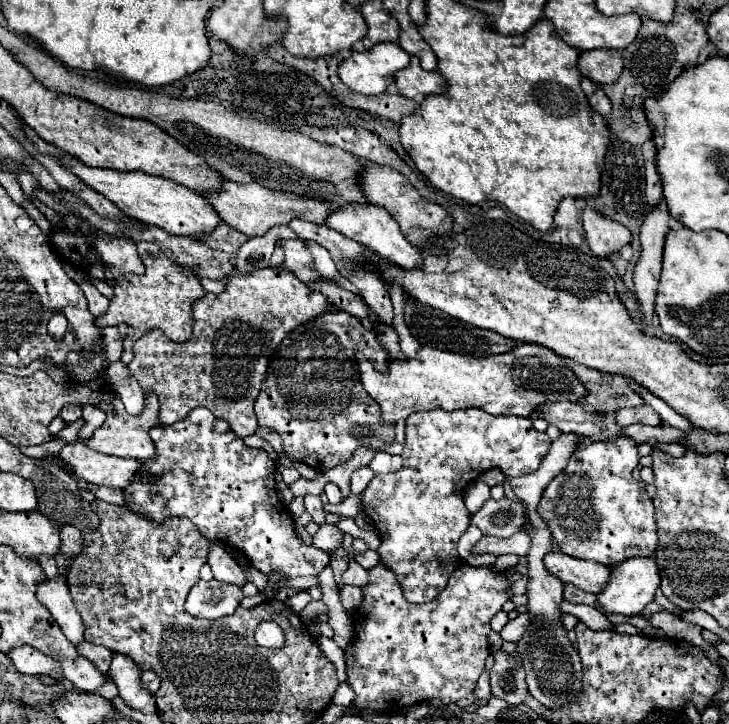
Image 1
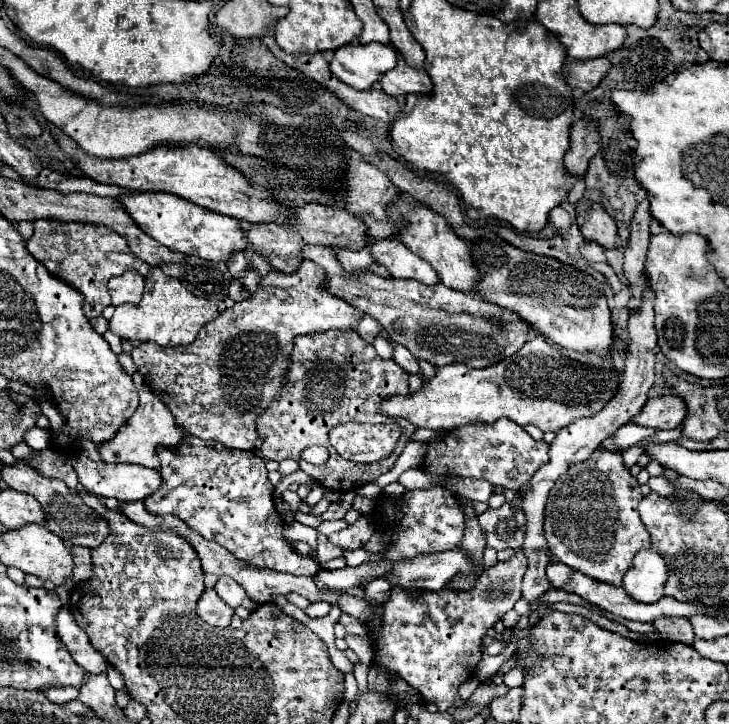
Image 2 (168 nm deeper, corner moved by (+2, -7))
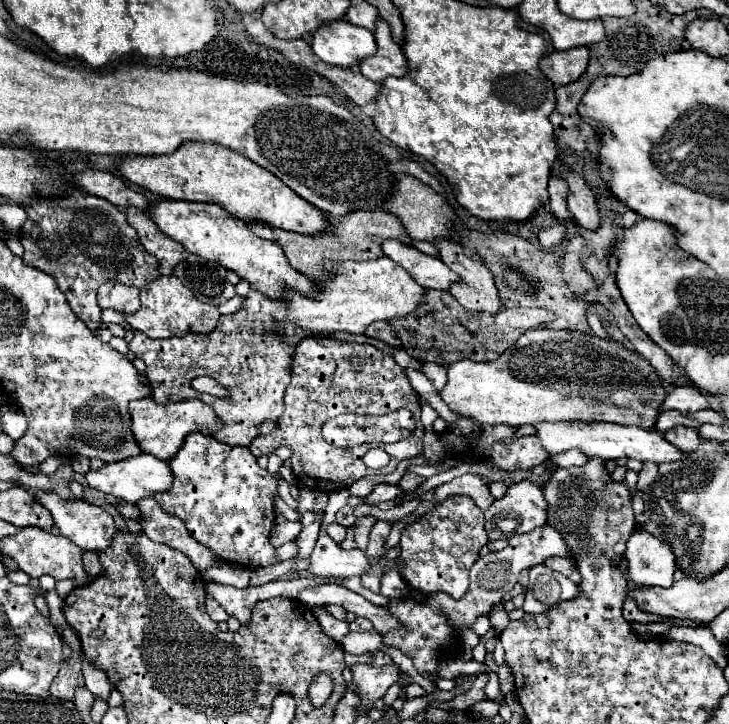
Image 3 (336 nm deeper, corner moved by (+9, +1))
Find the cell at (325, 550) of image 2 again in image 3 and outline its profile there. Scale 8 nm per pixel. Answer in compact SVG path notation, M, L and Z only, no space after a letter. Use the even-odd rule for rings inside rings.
M363 517L354 524L354 540L359 549L366 550L369 542L370 529L376 523L376 517Z

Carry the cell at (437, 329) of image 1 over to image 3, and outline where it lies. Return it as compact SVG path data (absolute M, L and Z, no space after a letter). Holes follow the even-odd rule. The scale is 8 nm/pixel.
M426 291L424 307L418 307L418 313L412 313L402 319L390 321L390 325L398 331L402 347L408 355L422 363L438 363L448 367L458 359L470 361L496 361L508 347L512 347L518 337L536 327L544 327L546 323L554 321L556 315L548 309L502 309L498 315L490 313L476 313L470 315L450 291Z

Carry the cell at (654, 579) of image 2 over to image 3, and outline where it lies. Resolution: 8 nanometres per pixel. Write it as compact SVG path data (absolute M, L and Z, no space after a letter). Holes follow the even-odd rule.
M636 527L626 543L628 573L636 581L636 585L658 585L670 587L674 577L674 553L668 541L642 531Z

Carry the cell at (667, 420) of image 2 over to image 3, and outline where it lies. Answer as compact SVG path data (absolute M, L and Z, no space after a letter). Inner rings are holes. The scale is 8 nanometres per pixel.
M688 383L668 391L662 411L668 411L668 409L676 409L686 415L686 413L696 413L700 409L710 409L710 403L692 383Z

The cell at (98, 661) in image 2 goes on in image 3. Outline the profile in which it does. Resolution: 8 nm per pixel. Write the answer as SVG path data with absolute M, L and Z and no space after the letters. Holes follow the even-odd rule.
M82 655L82 667L84 667L86 687L92 691L92 695L94 695L96 699L108 701L110 691L112 691L112 683L106 679L106 675L104 675L100 669L96 669L94 665L90 665L84 655Z

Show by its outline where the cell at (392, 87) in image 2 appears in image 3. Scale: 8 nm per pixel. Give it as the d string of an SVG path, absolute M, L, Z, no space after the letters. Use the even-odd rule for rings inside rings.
M378 19L376 23L376 29L374 29L374 37L376 37L376 53L372 57L366 57L362 59L362 63L358 65L360 67L360 73L366 77L366 79L372 79L372 81L384 81L386 77L404 77L406 75L406 57L400 49L400 45L396 45L392 41L392 35L390 35L390 27L384 19Z

